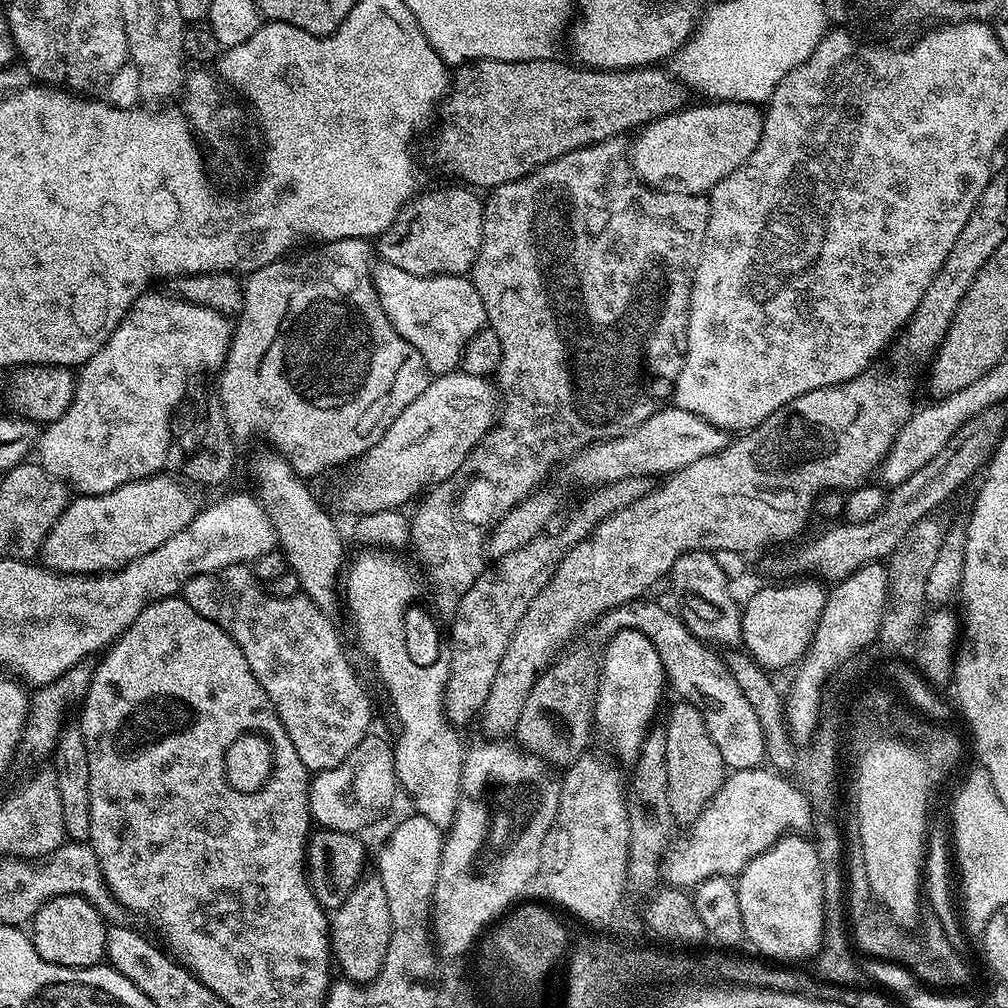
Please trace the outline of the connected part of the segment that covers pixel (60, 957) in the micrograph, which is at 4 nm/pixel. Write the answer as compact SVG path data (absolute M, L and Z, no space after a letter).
M55 896L43 904L30 921L32 945L40 957L71 968L93 968L105 959L108 930L109 925L100 911L84 896Z

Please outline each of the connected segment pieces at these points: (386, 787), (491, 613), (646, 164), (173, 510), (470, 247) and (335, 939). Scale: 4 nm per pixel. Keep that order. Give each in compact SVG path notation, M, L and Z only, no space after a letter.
M370 734L366 738L362 738L362 742L358 742L358 746L354 746L354 750L350 754L350 758L346 758L346 762L338 762L338 766L334 766L325 772L315 773L311 777L308 785L310 810L312 811L313 821L319 827L357 834L363 833L362 830L367 824L374 823L391 806L396 792L398 796L398 781L394 770L392 744L376 735Z
M631 476L597 487L589 491L592 493L588 501L557 532L545 531L526 542L526 546L499 557L485 567L474 586L462 594L455 612L450 616L452 652L447 653L448 681L444 687L444 717L449 724L461 726L477 719L490 694L494 674L498 674L498 662L502 662L502 654L506 654L506 646L510 646L510 638L518 622L522 622L530 602L534 602L536 595L550 582L560 559L574 544L585 540L605 518L630 506L649 490L649 481L642 476Z
M721 100L719 102L700 102L697 108L685 106L679 112L672 112L669 116L658 118L654 122L645 124L635 133L636 141L630 144L630 159L632 171L649 186L664 186L667 180L673 180L673 185L679 186L683 191L693 194L711 193L712 187L726 174L738 170L750 154L754 154L754 146L762 138L764 129L764 112L756 109L752 102L743 100Z
M164 475L132 480L101 496L77 495L46 534L43 567L65 574L117 572L134 558L158 550L166 538L174 538L178 530L190 526L198 511L193 489L175 475Z
M471 187L440 188L437 192L417 195L404 205L396 221L378 237L378 256L385 264L398 266L406 274L419 276L462 276L472 271L472 264L478 258L484 233L484 200Z
M365 875L343 897L330 916L328 943L339 975L358 985L365 985L382 970L383 958L390 941L390 906L379 875Z

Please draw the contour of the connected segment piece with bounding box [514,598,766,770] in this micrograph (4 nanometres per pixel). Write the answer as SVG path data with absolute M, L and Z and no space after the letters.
M652 598L631 600L629 604L612 608L603 616L596 617L590 628L592 633L588 636L592 645L569 647L540 673L530 690L530 698L526 698L526 706L522 706L522 718L518 718L514 733L515 743L549 765L557 764L552 766L560 770L567 770L579 756L585 755L589 751L588 739L592 732L594 736L596 682L601 646L620 631L636 630L644 626L640 624L656 624L654 643L664 667L664 675L668 678L676 676L676 692L680 695L677 697L683 703L694 706L698 714L702 714L702 722L706 722L706 730L710 730L714 746L718 746L718 751L722 753L725 769L746 770L761 767L766 760L762 726L723 659L712 653L715 651L699 640L673 609L671 612L648 599Z

